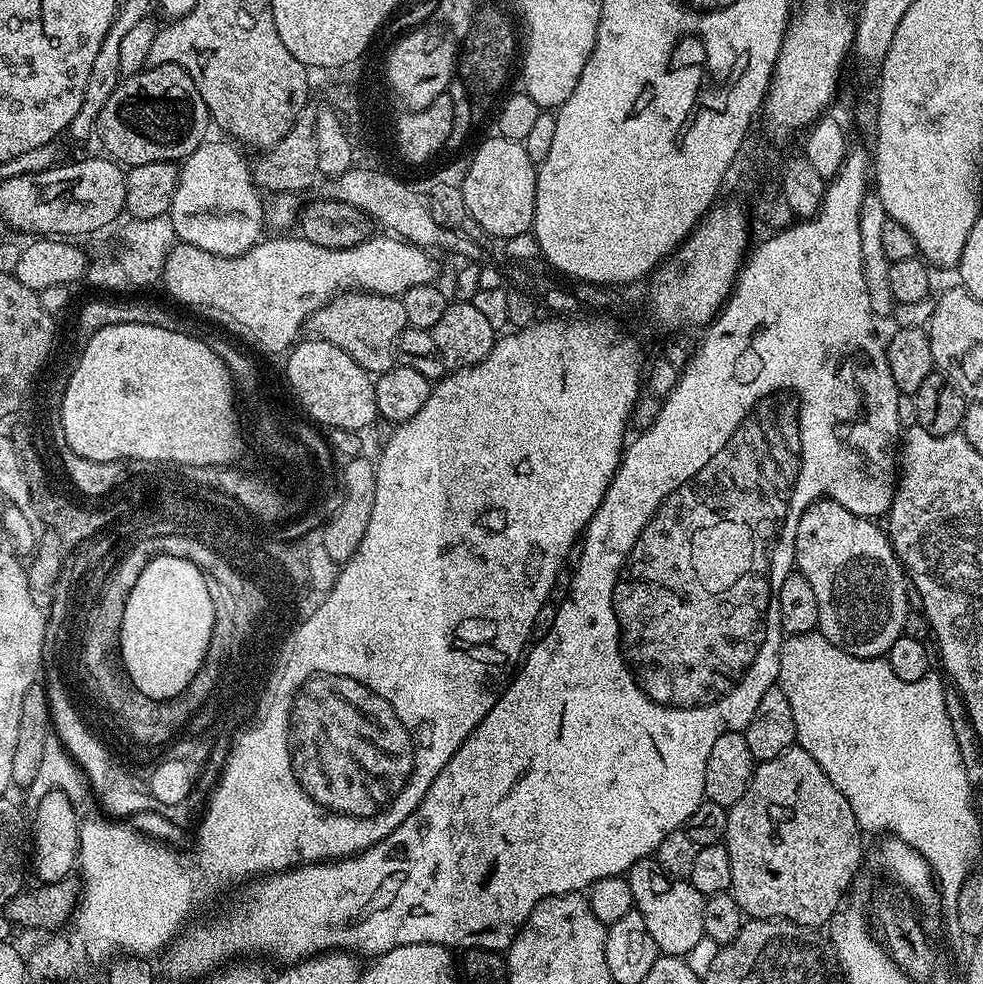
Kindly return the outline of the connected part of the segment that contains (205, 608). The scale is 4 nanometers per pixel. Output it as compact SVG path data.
M155 556L149 562L142 574L139 574L138 580L134 583L133 589L130 590L130 594L124 601L122 601L124 608L124 617L121 620L120 637L118 643L118 653L124 659L123 671L130 683L138 689L144 696L148 696L149 699L167 702L166 700L179 697L180 692L187 687L188 683L194 678L195 674L205 662L205 656L208 652L208 647L211 645L212 628L215 625L215 610L211 604L210 593L207 590L207 584L204 581L204 575L200 572L200 568L194 564L194 562L188 561L186 558L174 557L174 556Z

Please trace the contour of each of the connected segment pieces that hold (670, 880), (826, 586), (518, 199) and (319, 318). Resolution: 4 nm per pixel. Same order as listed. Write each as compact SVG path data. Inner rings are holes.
M652 858L634 862L634 866L626 873L626 879L632 891L635 911L640 912L642 918L646 918L646 928L650 930L650 938L654 938L657 949L666 956L687 957L688 952L694 950L694 946L698 946L698 942L705 936L704 905L706 897L688 880L677 880L663 872L659 864Z
M821 498L815 500L805 512L798 518L798 534L796 535L796 563L795 567L798 572L805 576L810 582L811 589L814 590L814 595L818 600L818 614L820 615L818 631L821 636L825 636L830 642L834 642L834 646L838 646L842 650L846 650L855 656L866 656L869 658L880 658L887 653L888 648L895 642L903 633L904 623L910 611L908 605L908 592L910 596L910 584L906 579L904 567L900 565L900 559L896 557L896 551L892 548L892 541L888 539L885 529L880 528L879 523L873 522L869 517L859 516L850 510L846 510L846 506L842 506L838 502Z
M499 134L493 135L493 140L484 140L480 149L468 160L468 171L464 180L464 197L466 210L482 226L482 230L489 236L497 236L500 242L514 238L518 234L532 228L532 219L536 213L536 173L537 165L527 157L527 150L519 140L508 140Z
M345 290L308 315L306 332L313 340L325 340L350 354L370 374L390 370L397 359L396 340L408 327L406 310L399 298L377 292Z

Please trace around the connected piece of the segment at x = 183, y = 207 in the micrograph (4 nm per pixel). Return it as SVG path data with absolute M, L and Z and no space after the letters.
M205 139L179 165L170 217L177 241L210 250L210 254L240 256L265 235L266 204L260 201L261 189L252 181L249 161L244 161L237 145L212 139Z

